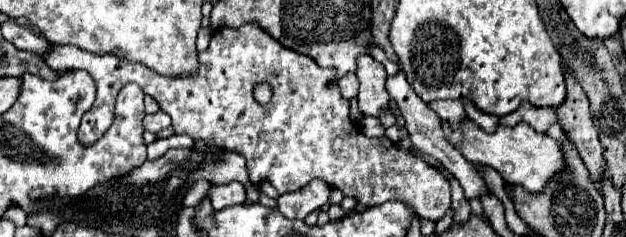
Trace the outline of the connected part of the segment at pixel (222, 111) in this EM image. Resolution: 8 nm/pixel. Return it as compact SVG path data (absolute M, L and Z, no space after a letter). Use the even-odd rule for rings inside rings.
M243 23L239 29L231 29L231 27L217 29L211 37L207 51L199 53L197 75L185 79L169 79L157 75L155 71L149 71L141 63L125 63L115 55L93 55L73 45L51 45L49 55L45 55L45 61L55 71L83 69L97 83L97 99L93 107L83 115L77 131L77 137L85 147L97 143L97 139L101 139L105 131L111 127L115 97L121 87L133 81L143 89L145 95L151 95L161 105L161 109L171 117L175 135L189 135L193 141L203 141L205 145L211 147L223 147L227 151L241 153L247 161L249 179L259 185L261 177L265 177L281 195L299 191L311 179L321 177L331 187L341 189L343 195L361 201L361 205L365 207L385 203L387 199L399 199L403 203L409 203L421 219L439 221L451 205L449 181L443 175L439 175L429 163L425 163L419 157L413 157L407 151L397 149L397 145L387 137L371 139L363 135L361 129L349 119L349 101L341 97L337 85L333 87L329 85L329 81L337 79L337 69L335 71L333 67L323 69L317 63L313 63L311 57L301 55L297 51L289 51L277 39L269 37L267 31L263 31L257 23ZM261 81L267 81L273 87L273 97L267 105L257 105L257 101L253 99L253 87Z

